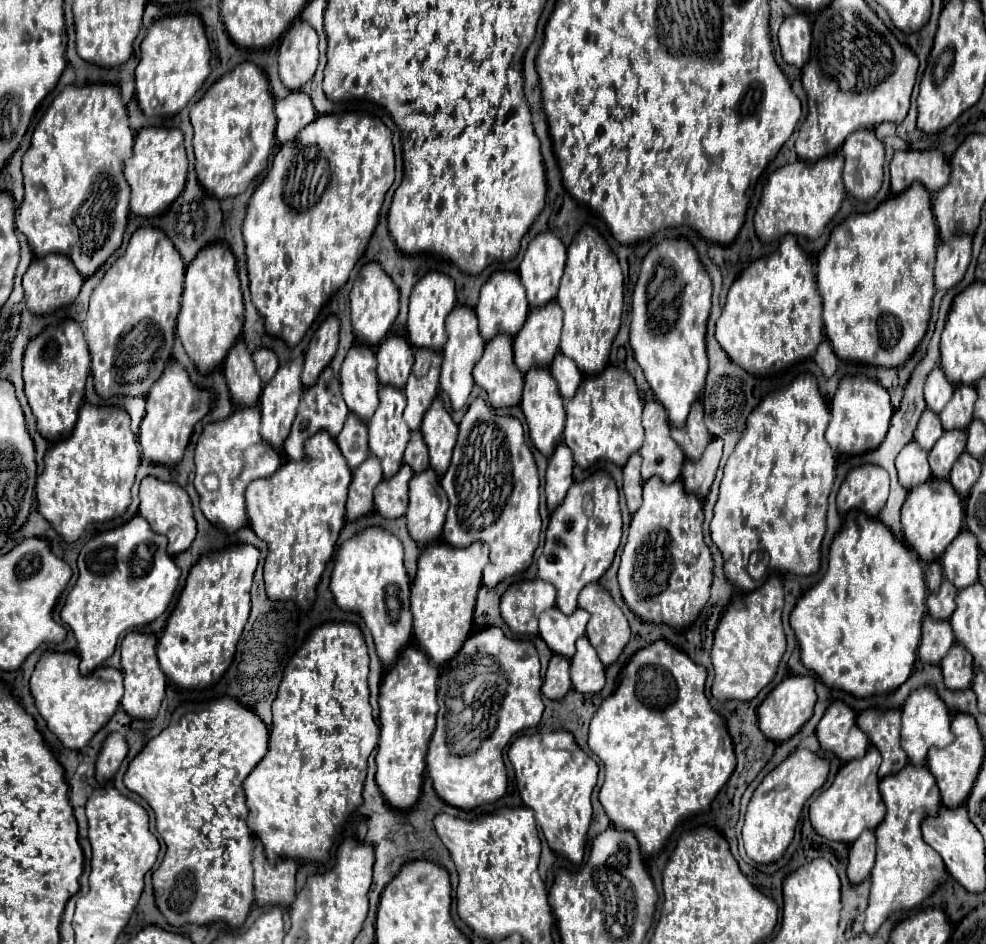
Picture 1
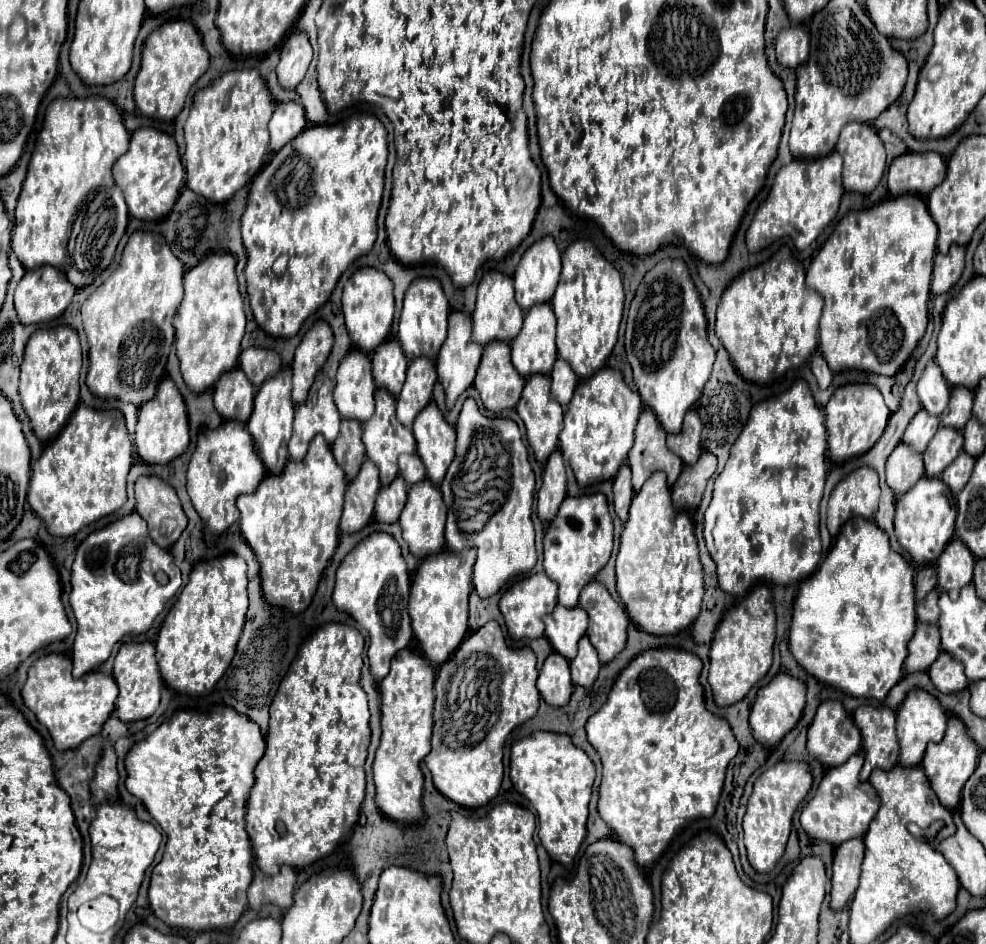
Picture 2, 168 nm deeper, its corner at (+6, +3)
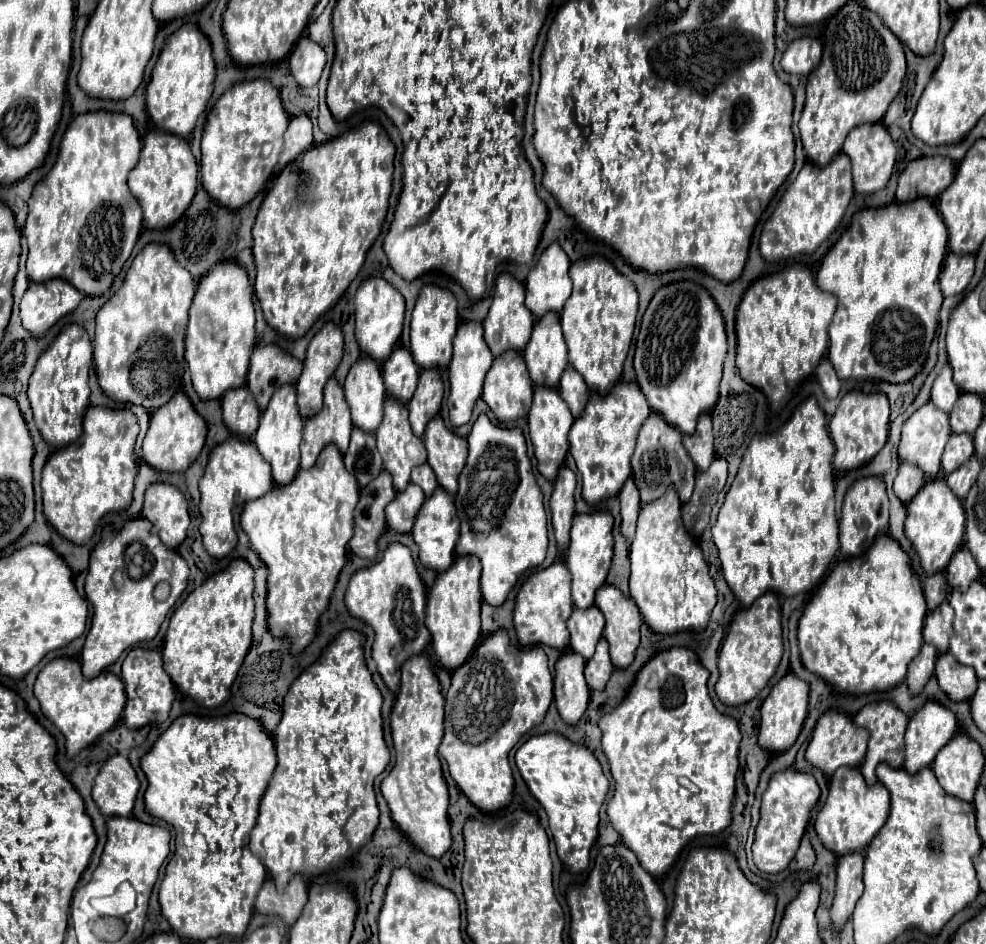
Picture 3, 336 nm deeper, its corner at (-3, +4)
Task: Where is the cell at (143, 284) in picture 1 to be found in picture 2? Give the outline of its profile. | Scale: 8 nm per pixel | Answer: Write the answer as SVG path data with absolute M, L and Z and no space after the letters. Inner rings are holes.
M133 232L125 244L119 268L83 302L81 316L89 340L89 372L87 386L99 398L121 398L125 402L143 404L153 398L157 384L165 376L165 362L173 346L173 316L183 300L183 262L171 252L163 234Z

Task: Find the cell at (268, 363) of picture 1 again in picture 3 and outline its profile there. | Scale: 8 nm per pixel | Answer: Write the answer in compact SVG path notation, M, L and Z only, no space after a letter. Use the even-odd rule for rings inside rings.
M260 345L250 359L248 383L254 401L264 411L276 389L290 383L294 385L302 373L302 361L284 353L276 345Z

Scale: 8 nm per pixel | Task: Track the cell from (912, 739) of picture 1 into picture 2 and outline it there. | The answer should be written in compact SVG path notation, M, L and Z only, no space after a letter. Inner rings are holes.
M915 690L909 692L907 698L903 700L903 704L897 710L897 740L901 746L901 756L899 756L899 764L901 766L917 766L923 760L925 748L929 742L939 744L945 736L945 726L947 724L947 714L941 708L939 700L935 700L935 696L931 696L929 692L923 690Z

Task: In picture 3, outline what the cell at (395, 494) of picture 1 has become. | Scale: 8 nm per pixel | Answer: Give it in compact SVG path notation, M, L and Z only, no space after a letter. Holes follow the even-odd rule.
M410 483L396 499L388 505L388 527L398 533L410 533L414 527L414 519L424 503L424 491Z

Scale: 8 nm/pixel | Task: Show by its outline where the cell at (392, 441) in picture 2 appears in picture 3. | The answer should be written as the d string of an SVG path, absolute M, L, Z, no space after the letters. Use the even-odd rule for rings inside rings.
M388 397L386 403L384 403L384 419L376 431L376 441L378 441L378 451L382 455L382 461L384 461L384 469L392 473L392 479L394 479L394 487L396 491L404 491L410 483L410 471L416 467L416 465L422 465L426 463L426 449L424 449L424 443L420 437L416 437L410 429L410 423L408 423L408 407L404 403L400 403L398 399L392 399Z

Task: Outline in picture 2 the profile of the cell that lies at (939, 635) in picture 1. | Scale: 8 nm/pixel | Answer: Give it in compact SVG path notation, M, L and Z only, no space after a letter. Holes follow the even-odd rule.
M917 624L915 636L911 638L909 644L909 656L905 670L907 672L919 672L927 670L939 656L941 652L941 638L939 638L939 628L935 624Z

